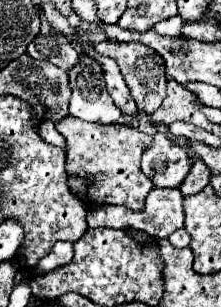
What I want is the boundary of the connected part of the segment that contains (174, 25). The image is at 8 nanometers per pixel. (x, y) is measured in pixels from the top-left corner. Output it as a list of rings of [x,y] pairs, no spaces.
[[[172,16],[170,20],[164,20],[154,26],[154,32],[164,36],[180,36],[182,34],[182,20],[178,16]]]

